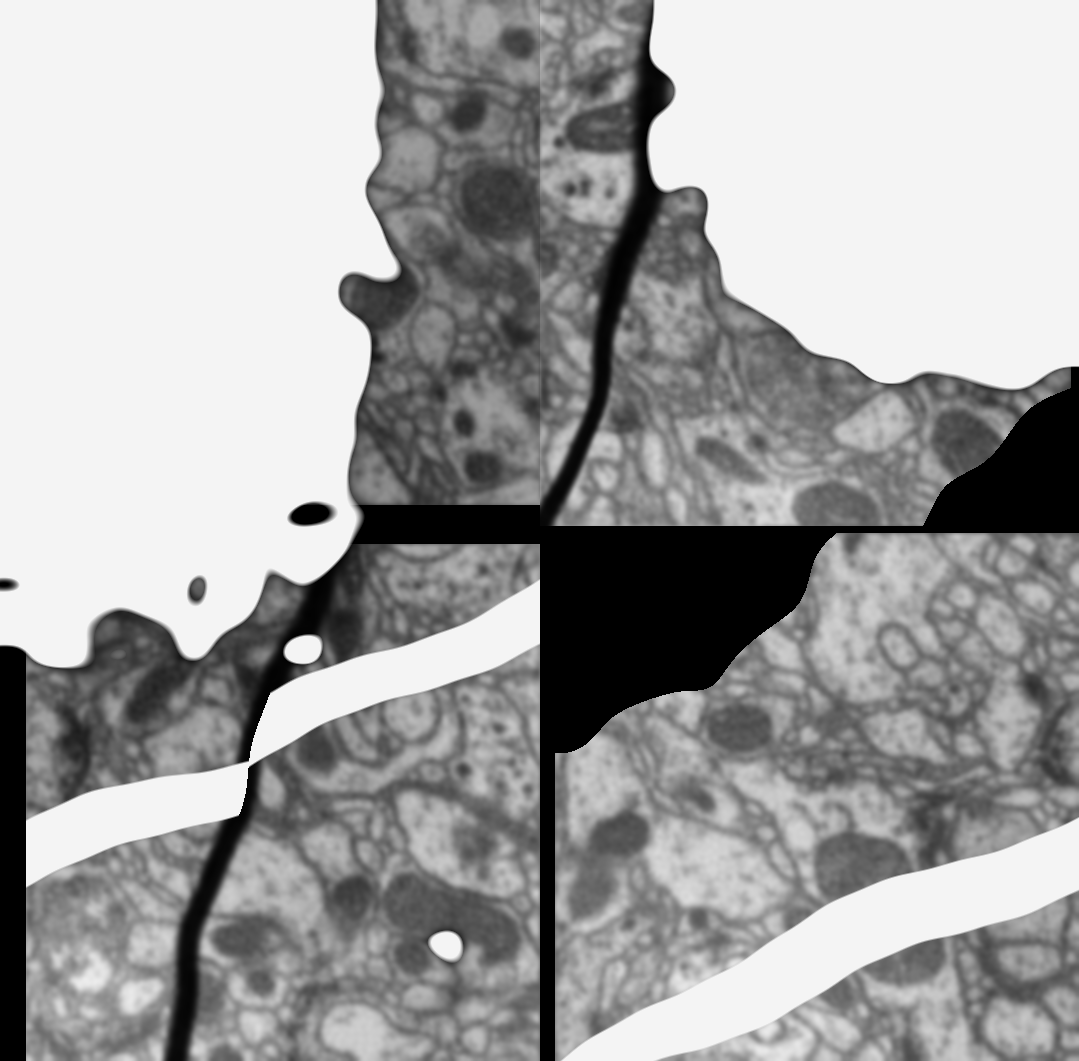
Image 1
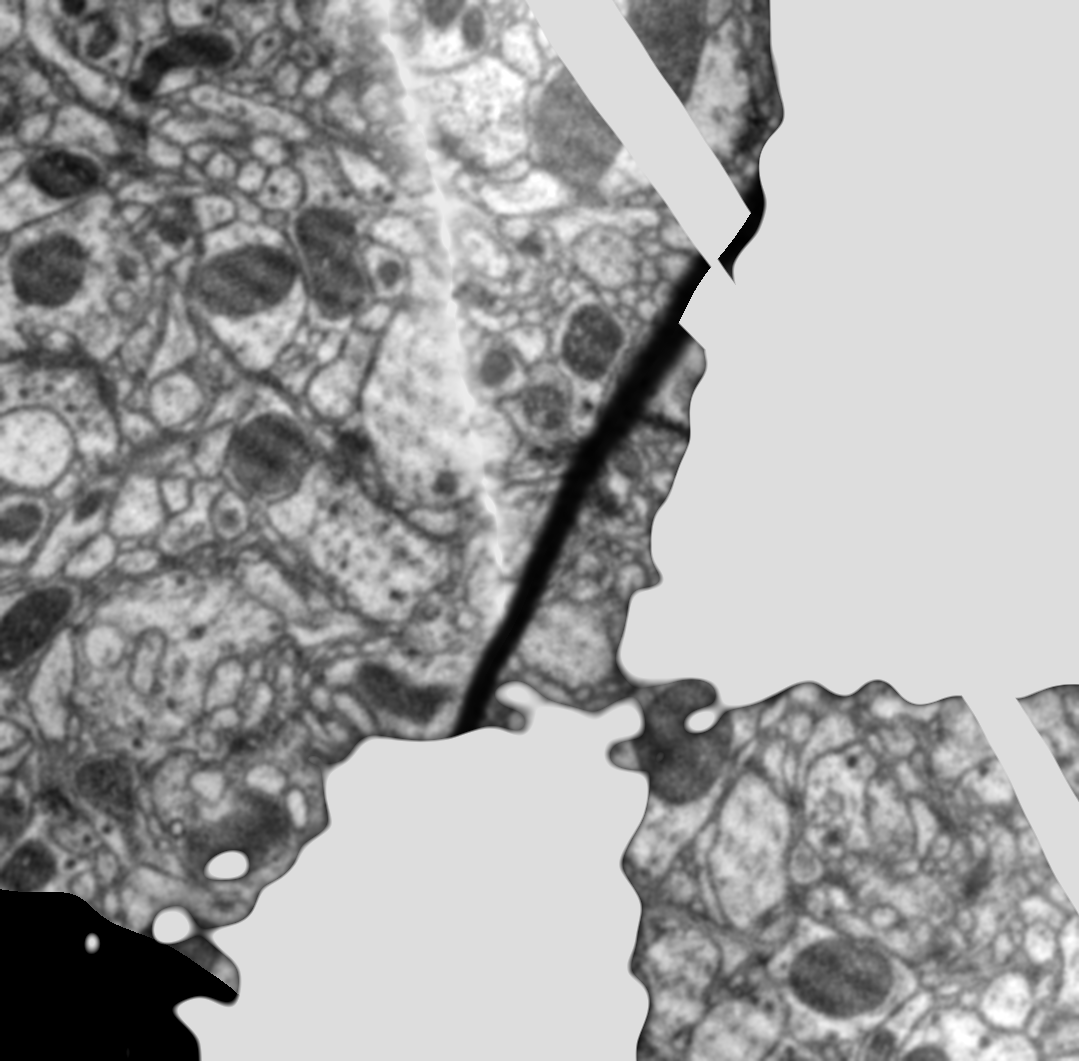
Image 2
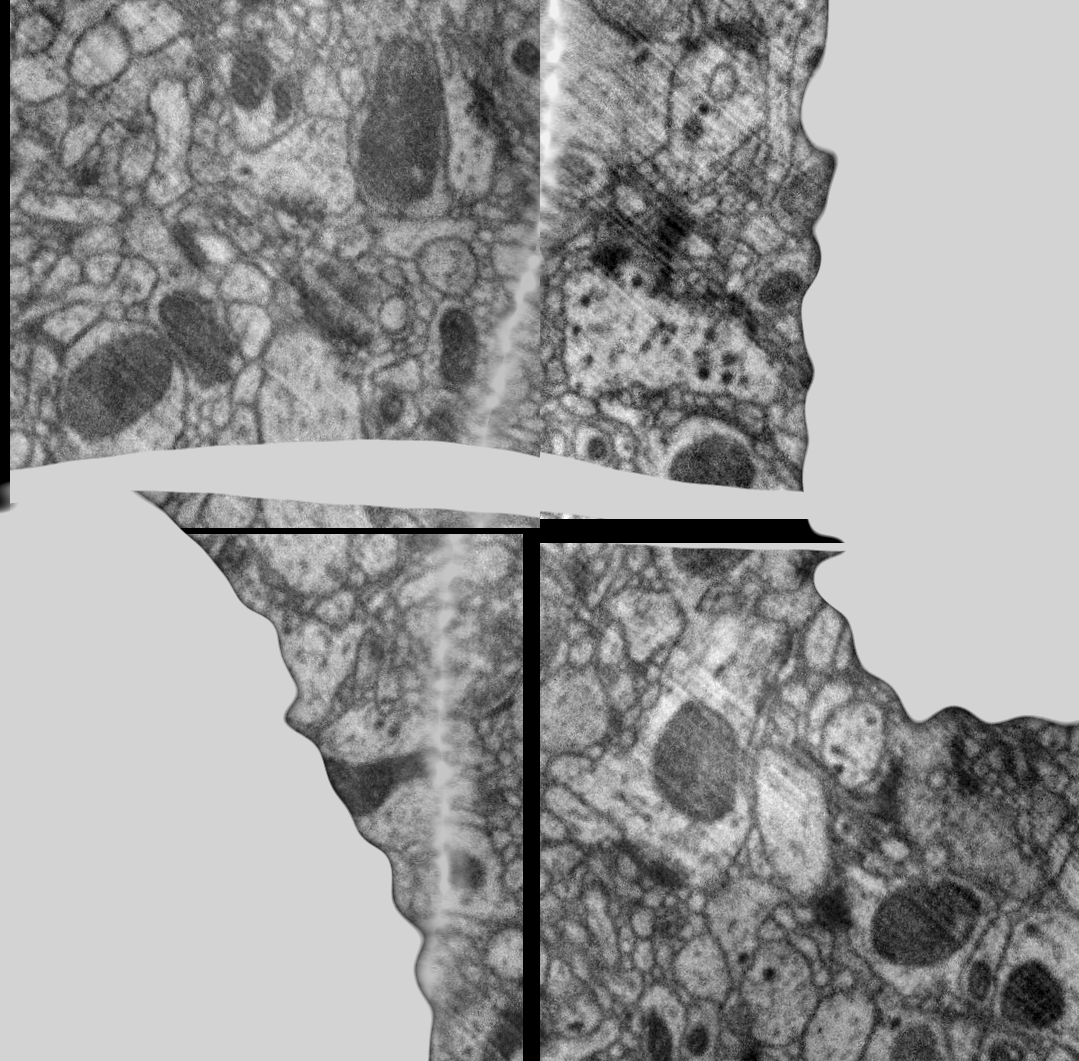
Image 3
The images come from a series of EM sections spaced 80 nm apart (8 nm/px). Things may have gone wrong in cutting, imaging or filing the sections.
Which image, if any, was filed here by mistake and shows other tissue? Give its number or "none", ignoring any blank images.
none

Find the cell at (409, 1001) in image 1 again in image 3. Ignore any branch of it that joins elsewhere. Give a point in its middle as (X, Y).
(246, 283)

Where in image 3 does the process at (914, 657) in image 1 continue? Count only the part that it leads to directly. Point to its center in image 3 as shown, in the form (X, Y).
(509, 952)

